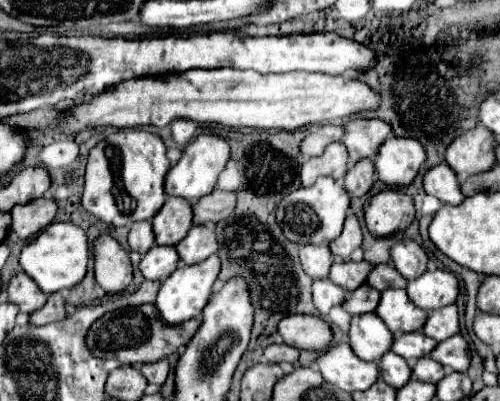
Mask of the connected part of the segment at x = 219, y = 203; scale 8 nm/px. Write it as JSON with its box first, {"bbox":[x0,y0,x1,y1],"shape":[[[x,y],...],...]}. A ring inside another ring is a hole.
{"bbox":[194,190,236,224],"shape":[[[214,190],[194,204],[194,224],[210,224],[226,220],[236,208],[236,192]]]}

